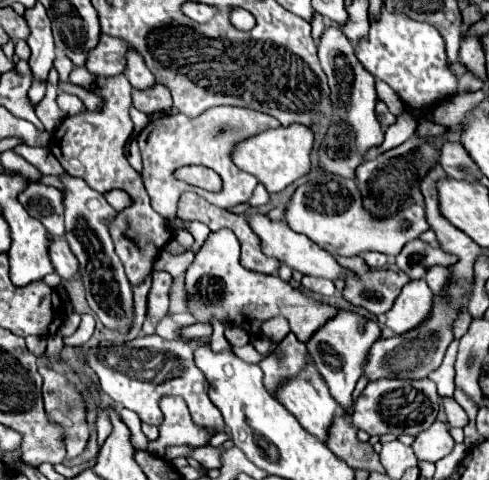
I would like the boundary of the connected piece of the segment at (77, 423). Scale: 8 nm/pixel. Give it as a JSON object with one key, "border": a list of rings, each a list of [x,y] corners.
{"border":[[[40,366],[38,372],[44,378],[42,396],[46,414],[50,422],[58,424],[64,430],[66,458],[76,458],[82,454],[90,436],[84,414],[84,400],[64,374],[46,366]]]}

